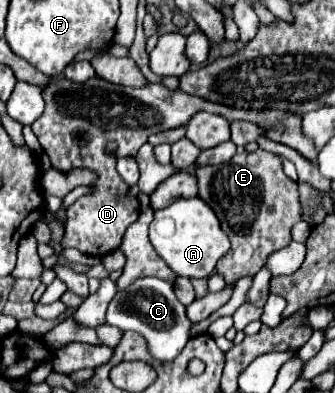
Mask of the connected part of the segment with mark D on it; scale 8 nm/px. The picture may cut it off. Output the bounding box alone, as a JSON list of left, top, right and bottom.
[32,77,318,257]

